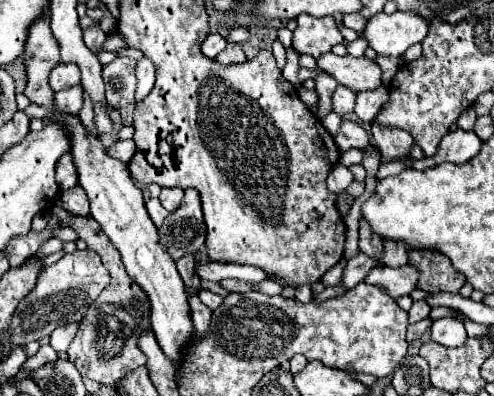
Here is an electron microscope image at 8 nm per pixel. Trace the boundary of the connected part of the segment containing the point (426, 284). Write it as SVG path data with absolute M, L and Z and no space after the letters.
M409 251L409 265L417 267L421 271L421 283L417 283L417 289L423 289L427 293L437 291L449 291L459 293L459 289L465 285L465 275L457 271L451 261L441 255L439 251Z

